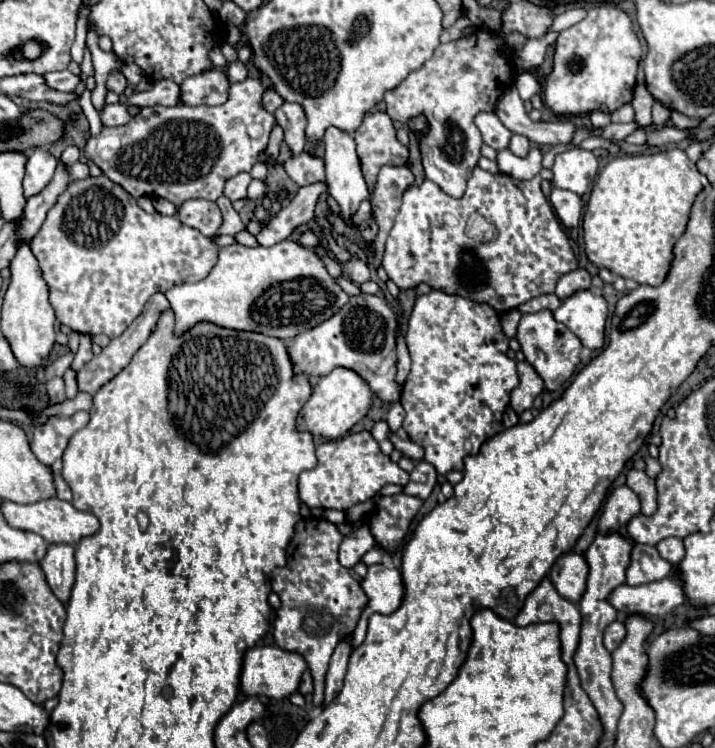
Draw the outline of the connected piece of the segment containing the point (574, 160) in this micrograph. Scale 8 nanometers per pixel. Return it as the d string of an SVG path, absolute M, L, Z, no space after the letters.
M574 147L556 155L552 173L556 187L584 195L598 173L598 159L592 151Z

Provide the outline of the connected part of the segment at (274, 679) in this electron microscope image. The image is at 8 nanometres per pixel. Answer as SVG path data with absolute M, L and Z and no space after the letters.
M276 645L270 647L252 647L246 651L240 671L240 691L248 697L268 697L268 699L284 699L298 689L300 677L306 671L306 663L298 653L282 651Z

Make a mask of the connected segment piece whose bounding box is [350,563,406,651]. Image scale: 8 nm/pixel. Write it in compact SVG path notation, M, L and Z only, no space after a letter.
M382 563L368 567L368 573L360 581L360 585L366 591L370 601L368 601L366 611L362 613L360 625L356 627L356 631L352 635L352 645L350 645L352 651L356 651L356 647L360 647L362 641L364 641L366 619L372 613L382 613L382 615L394 613L400 607L400 603L404 599L404 593L406 593L406 587L404 587L400 571L396 567L386 567Z

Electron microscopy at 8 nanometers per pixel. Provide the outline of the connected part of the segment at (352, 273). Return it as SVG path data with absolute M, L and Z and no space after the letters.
M354 259L350 263L344 265L344 275L348 275L354 283L364 283L368 279L372 279L372 273L370 273L370 267L366 261L360 261L360 259Z

